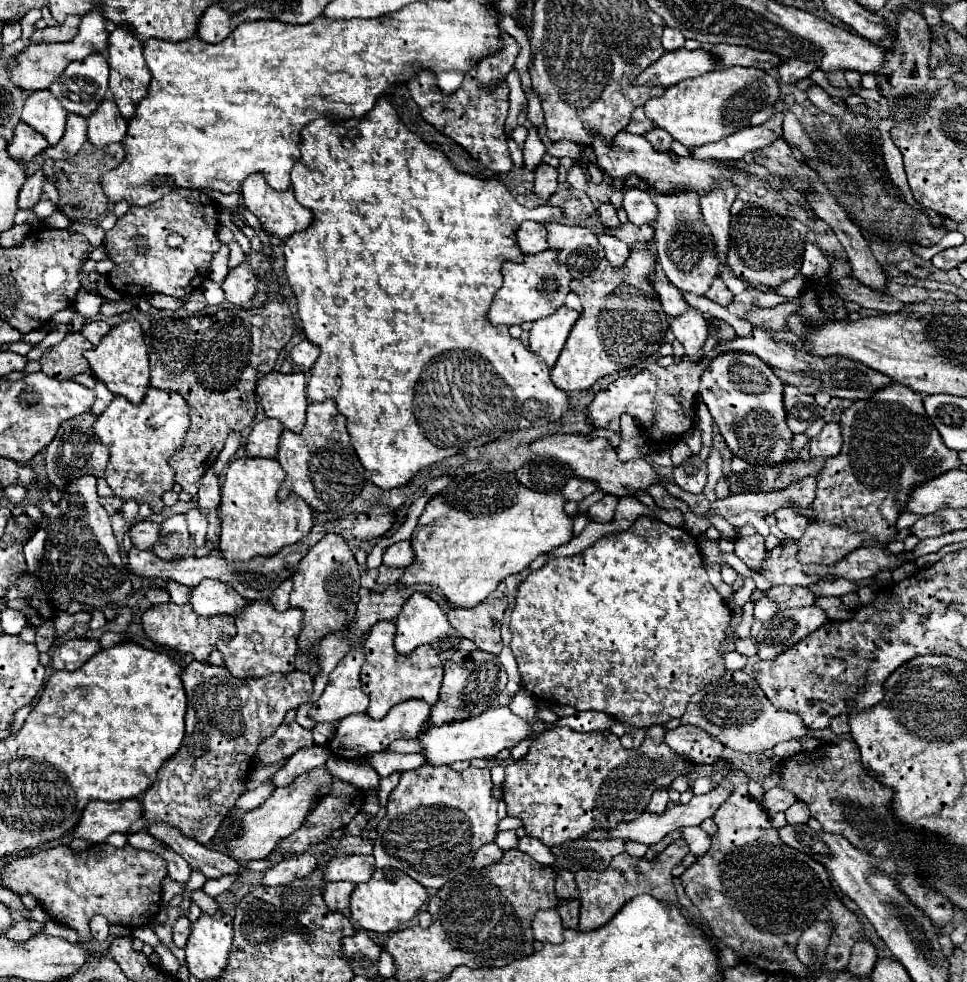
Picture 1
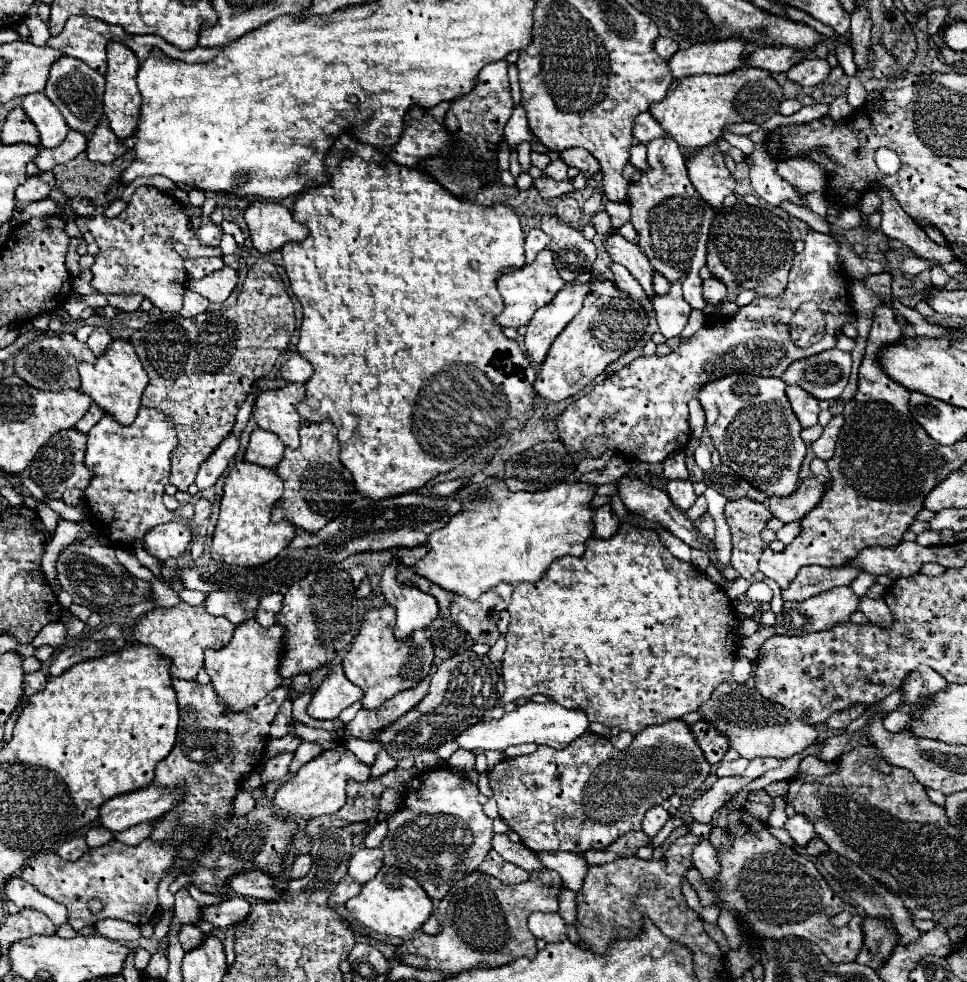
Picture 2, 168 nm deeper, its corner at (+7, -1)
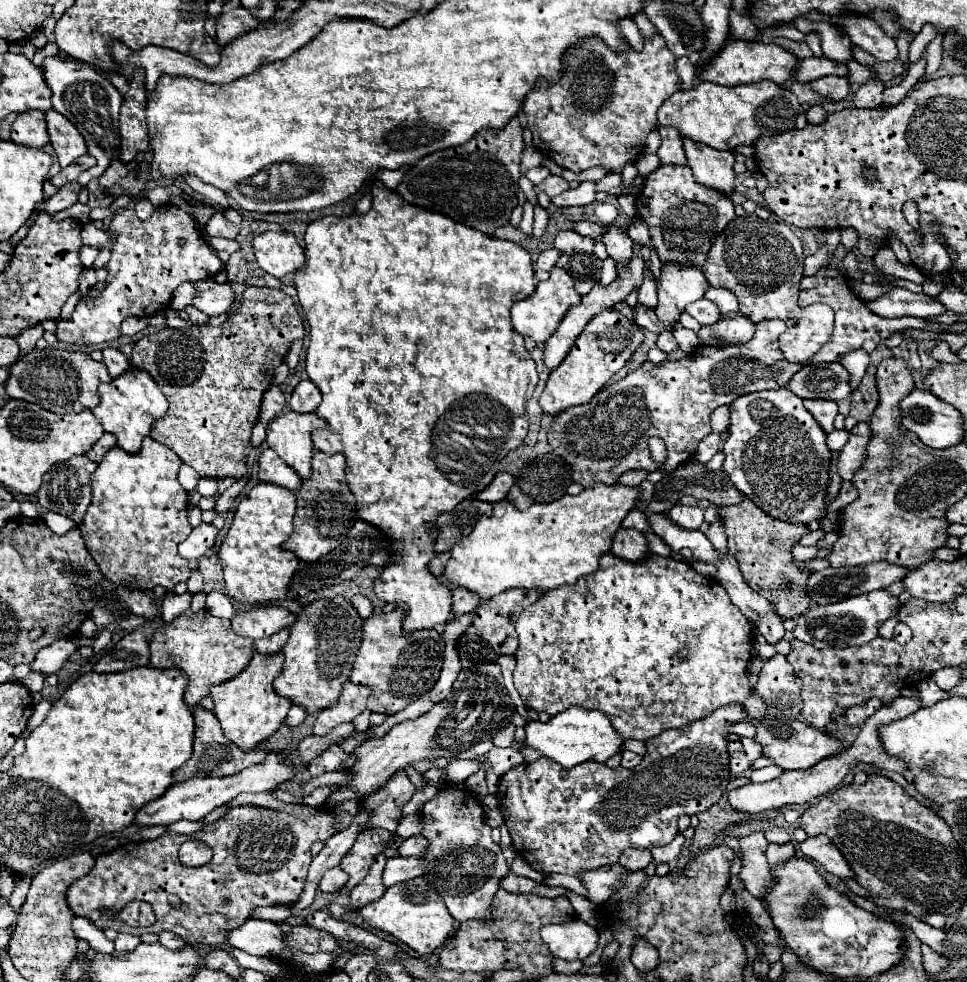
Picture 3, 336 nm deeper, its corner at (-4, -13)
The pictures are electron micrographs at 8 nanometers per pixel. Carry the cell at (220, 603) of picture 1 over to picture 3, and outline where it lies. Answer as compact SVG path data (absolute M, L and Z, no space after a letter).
M261 605L249 611L239 611L231 617L231 629L249 639L263 639L277 633L283 627L291 627L295 623L295 615L277 605Z

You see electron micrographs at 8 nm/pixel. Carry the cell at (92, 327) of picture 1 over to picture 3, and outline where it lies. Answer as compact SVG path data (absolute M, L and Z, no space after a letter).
M113 347L103 349L103 363L107 365L111 377L119 377L123 371L127 371L131 367L129 359L119 349L113 349Z

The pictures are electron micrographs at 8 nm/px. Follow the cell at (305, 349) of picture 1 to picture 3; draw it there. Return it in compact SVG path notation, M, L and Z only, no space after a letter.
M305 379L293 389L293 395L291 395L289 403L291 403L291 409L297 411L297 413L315 411L321 403L321 391L313 381Z

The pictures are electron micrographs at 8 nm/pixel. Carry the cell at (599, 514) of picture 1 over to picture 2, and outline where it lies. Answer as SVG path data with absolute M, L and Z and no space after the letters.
M602 505L596 509L594 513L594 535L596 537L600 539L612 537L618 531L618 527L620 527L620 521L610 505Z

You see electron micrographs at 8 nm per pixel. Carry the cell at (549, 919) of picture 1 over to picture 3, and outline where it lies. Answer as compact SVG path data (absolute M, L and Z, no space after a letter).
M581 919L567 923L549 923L541 927L541 939L549 945L551 953L565 961L583 961L597 947L597 931Z

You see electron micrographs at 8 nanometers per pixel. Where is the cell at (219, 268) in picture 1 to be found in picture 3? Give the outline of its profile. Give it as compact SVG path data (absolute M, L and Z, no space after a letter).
M193 281L179 285L179 287L175 289L175 295L173 295L171 307L173 307L175 311L181 311L185 305L189 305L189 303L193 301L195 293L197 293L197 289L195 289L195 283L193 283Z

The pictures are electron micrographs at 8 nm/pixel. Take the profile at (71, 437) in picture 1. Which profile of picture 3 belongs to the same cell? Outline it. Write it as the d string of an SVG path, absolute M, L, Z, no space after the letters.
M75 455L63 463L55 463L45 473L41 489L37 491L37 503L41 511L55 511L73 519L75 523L81 523L91 501L91 473L95 469L97 469L97 463L87 459L85 455Z

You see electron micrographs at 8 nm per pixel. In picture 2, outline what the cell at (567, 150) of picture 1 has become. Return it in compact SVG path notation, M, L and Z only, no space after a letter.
M580 147L562 151L562 161L564 161L566 165L570 165L570 167L576 167L576 169L580 169L580 171L590 173L592 177L600 171L600 165L598 165L596 157L592 157L586 149L580 149Z

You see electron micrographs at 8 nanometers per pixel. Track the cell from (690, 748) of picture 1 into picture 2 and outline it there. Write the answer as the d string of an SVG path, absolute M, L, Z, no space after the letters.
M698 721L692 725L692 731L698 739L698 745L700 749L704 751L706 759L710 765L716 765L722 761L724 753L730 749L730 743L728 743L728 737L726 735L720 735L720 731L712 729L710 723L704 723L704 721Z

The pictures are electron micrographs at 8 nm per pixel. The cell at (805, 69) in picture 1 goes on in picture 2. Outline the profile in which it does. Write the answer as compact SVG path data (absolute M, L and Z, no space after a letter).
M812 57L812 59L804 59L800 61L798 65L794 65L786 75L798 83L798 85L820 85L826 81L830 73L830 65L826 59L818 59L818 57Z

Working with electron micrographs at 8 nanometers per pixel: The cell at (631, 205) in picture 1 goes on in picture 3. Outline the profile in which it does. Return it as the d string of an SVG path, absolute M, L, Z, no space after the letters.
M661 33L643 39L641 51L629 47L623 53L611 51L599 37L585 37L575 47L567 49L567 53L563 55L563 65L563 77L557 83L549 83L547 79L539 79L535 83L535 87L523 101L523 111L527 115L529 129L533 131L533 145L537 147L539 139L545 145L549 159L573 171L583 171L599 165L621 173L625 165L635 163L647 135L657 129L657 109L675 91L683 91L683 83L675 75L675 57L669 53Z

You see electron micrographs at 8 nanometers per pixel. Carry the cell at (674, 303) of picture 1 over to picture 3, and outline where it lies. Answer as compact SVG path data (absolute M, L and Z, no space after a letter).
M607 227L605 237L601 241L605 243L607 253L615 261L615 265L627 269L633 259L633 241L629 239L629 235L617 227Z

